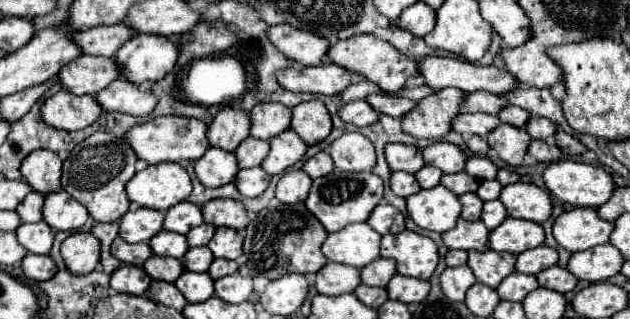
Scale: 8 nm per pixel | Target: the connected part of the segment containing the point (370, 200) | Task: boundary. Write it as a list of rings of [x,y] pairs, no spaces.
[[[333,170],[331,174],[313,180],[305,206],[317,216],[317,220],[325,226],[327,232],[339,232],[349,224],[367,222],[369,214],[381,202],[381,198],[383,198],[383,180],[377,174]]]

